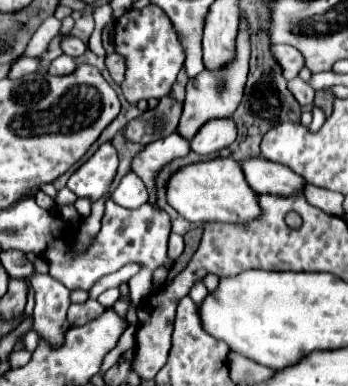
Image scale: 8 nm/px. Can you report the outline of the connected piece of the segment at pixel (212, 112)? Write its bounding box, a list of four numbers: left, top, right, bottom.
[178,17,250,141]

